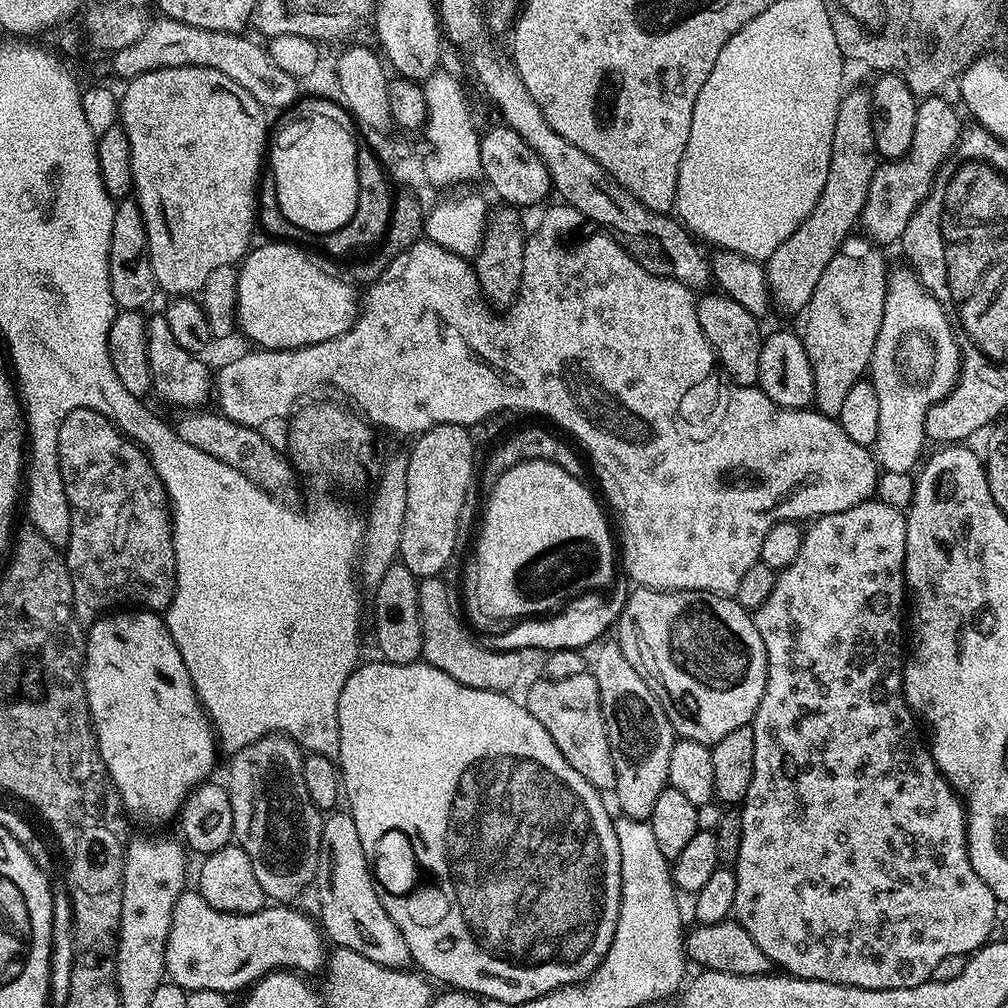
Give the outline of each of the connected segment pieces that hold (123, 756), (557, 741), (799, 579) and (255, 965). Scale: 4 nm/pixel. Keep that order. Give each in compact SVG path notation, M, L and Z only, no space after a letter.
M120 610L115 614L101 615L87 629L84 641L84 696L88 699L88 714L92 723L92 731L96 737L96 749L100 752L100 760L104 763L107 779L116 787L120 800L128 812L141 816L144 820L168 820L175 817L181 811L185 800L191 795L193 789L199 787L209 779L212 767L216 764L216 752L218 753L218 737L196 696L196 691L190 678L190 670L186 670L186 662L182 662L182 654L178 654L178 646L170 634L165 617L163 615L146 612L143 610Z
M591 671L573 676L557 676L536 680L528 688L528 693L522 696L522 703L534 718L546 728L546 734L554 738L554 746L562 750L562 758L586 778L598 790L611 789L612 763L608 753L608 743L604 737L604 719L600 709L598 682Z
M869 502L859 504L850 510L842 510L838 514L826 514L817 516L811 521L812 524L800 537L800 549L794 558L785 568L779 569L774 586L769 590L767 596L756 605L754 609L754 619L758 626L758 634L762 634L762 642L766 646L766 658L768 659L768 677L766 678L766 690L762 694L762 702L758 702L758 710L752 719L751 728L754 730L754 778L750 778L750 790L746 798L742 801L742 807L738 815L742 826L742 846L734 865L736 873L736 906L734 909L735 919L762 946L762 954L772 960L777 969L783 970L791 977L802 980L821 980L831 984L845 984L855 988L869 988L870 990L882 991L888 988L913 988L919 984L927 984L937 975L943 960L948 960L951 956L967 957L969 954L983 948L989 943L992 927L996 924L996 907L998 901L996 896L978 878L974 866L970 866L968 857L968 845L964 838L964 822L966 819L966 809L961 797L950 787L947 780L940 775L936 769L936 763L932 761L931 751L920 741L920 732L916 729L918 725L917 717L904 700L904 666L906 663L906 632L900 629L900 616L896 613L896 608L892 605L892 595L904 582L904 551L906 550L906 526L908 521L905 513L899 508L882 504L879 502Z
M185 890L176 900L168 938L163 941L164 971L167 979L187 993L218 990L225 994L233 994L232 992L238 991L239 988L247 989L249 985L259 980L262 974L279 969L281 966L291 966L301 973L309 974L308 972L314 968L321 969L326 962L326 947L324 948L326 937L321 925L313 917L312 920L306 913L295 912L292 906L284 902L262 907L257 912L243 914L215 912L200 897L199 891Z

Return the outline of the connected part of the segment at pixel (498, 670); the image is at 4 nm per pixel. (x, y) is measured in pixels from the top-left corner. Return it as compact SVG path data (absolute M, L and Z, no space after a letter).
M440 576L421 579L416 586L416 611L420 613L420 637L423 663L450 674L454 682L470 686L474 690L511 693L512 687L520 680L524 672L524 660L519 651L498 652L495 648L480 644L464 629L456 608L452 605L452 592Z

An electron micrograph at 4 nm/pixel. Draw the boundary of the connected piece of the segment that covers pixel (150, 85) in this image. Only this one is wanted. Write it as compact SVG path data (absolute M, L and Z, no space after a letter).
M182 66L181 68L159 68L158 70L150 70L149 72L144 72L141 76L131 77L127 81L128 89L125 90L124 96L119 97L118 103L120 106L120 114L118 117L119 123L126 130L126 138L130 138L130 150L132 151L132 179L134 181L135 187L138 189L144 188L144 193L141 196L138 196L138 203L140 205L140 209L144 214L144 221L146 222L146 226L148 227L149 233L156 234L156 232L160 232L164 228L164 233L160 236L160 248L153 247L151 249L150 255L152 257L152 262L156 270L156 283L159 285L161 289L164 288L168 292L176 292L172 294L188 294L188 292L192 288L192 283L203 281L204 277L209 276L213 270L215 270L218 266L226 266L227 264L235 265L237 263L236 260L243 261L245 257L247 257L250 251L250 245L248 243L252 240L252 227L255 229L258 224L258 185L260 182L260 178L262 175L262 167L260 168L260 163L265 163L266 160L266 141L270 136L270 128L268 132L268 120L266 117L266 109L255 100L250 93L246 90L242 90L242 86L238 86L238 82L234 82L230 78L226 78L226 74L222 74L218 70L214 70L213 68L199 68L198 66Z

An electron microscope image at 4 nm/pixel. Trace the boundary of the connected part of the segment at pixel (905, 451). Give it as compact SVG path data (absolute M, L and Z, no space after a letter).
M903 267L896 268L893 272L889 271L886 276L884 309L880 311L880 324L876 327L870 379L874 386L874 394L878 394L878 414L876 415L878 434L874 445L877 465L886 472L911 473L925 455L926 414L936 403L946 399L952 393L960 378L962 344L956 341L957 333L954 331L953 321L950 316L950 321L948 321L948 316L944 313L943 306L940 305L941 301L925 288L919 275L911 267Z

